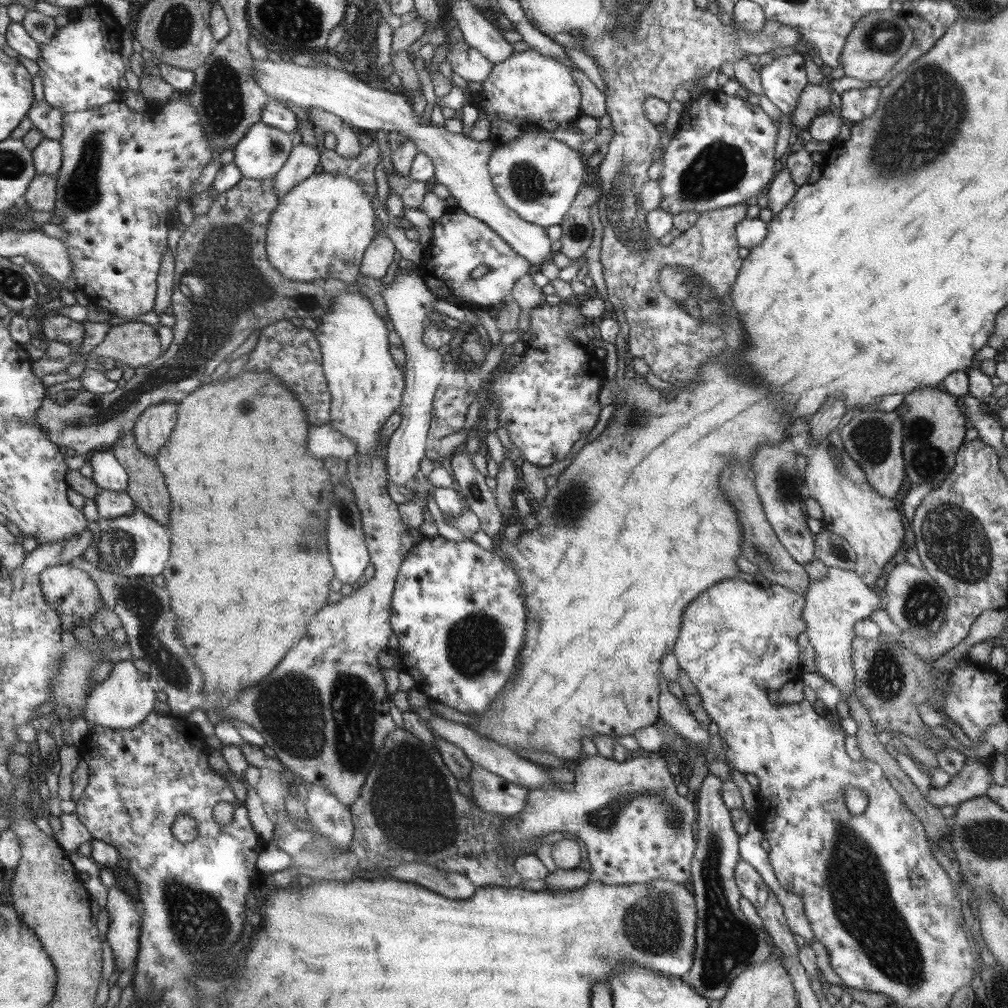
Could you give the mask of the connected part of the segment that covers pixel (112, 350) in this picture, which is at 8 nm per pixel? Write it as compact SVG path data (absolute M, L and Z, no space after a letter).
M137 321L114 325L103 343L90 354L100 360L109 357L121 360L128 371L146 367L160 356L160 340L154 327Z

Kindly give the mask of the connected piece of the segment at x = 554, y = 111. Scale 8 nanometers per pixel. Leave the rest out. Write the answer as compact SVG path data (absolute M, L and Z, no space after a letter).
M526 46L525 51L514 52L508 61L494 65L488 74L488 80L481 82L482 92L476 94L475 108L479 116L492 120L492 115L497 114L506 120L516 123L552 121L552 122L575 122L581 115L581 89L574 78L574 70L580 70L572 64L564 65L562 61L556 61L554 57L542 55L534 49Z

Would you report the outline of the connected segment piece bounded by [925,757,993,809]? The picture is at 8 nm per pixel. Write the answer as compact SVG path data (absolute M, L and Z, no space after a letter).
M967 758L966 765L946 786L930 787L925 799L939 809L947 804L956 808L967 800L987 794L992 783L992 772L988 775L992 762L993 758Z

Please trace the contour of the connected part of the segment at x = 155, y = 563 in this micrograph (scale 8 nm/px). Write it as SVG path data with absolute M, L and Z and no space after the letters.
M96 499L95 505L99 522L96 526L90 526L90 530L94 531L94 543L85 555L90 563L106 572L116 572L126 578L154 577L165 571L165 564L169 562L172 551L172 534L166 525L160 524L154 517L138 509L126 513L122 518L102 519Z

